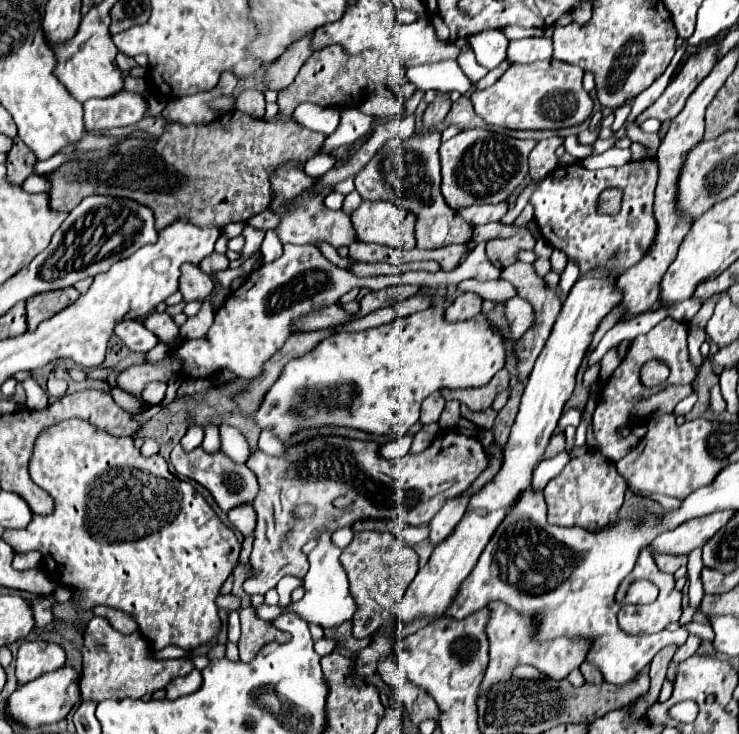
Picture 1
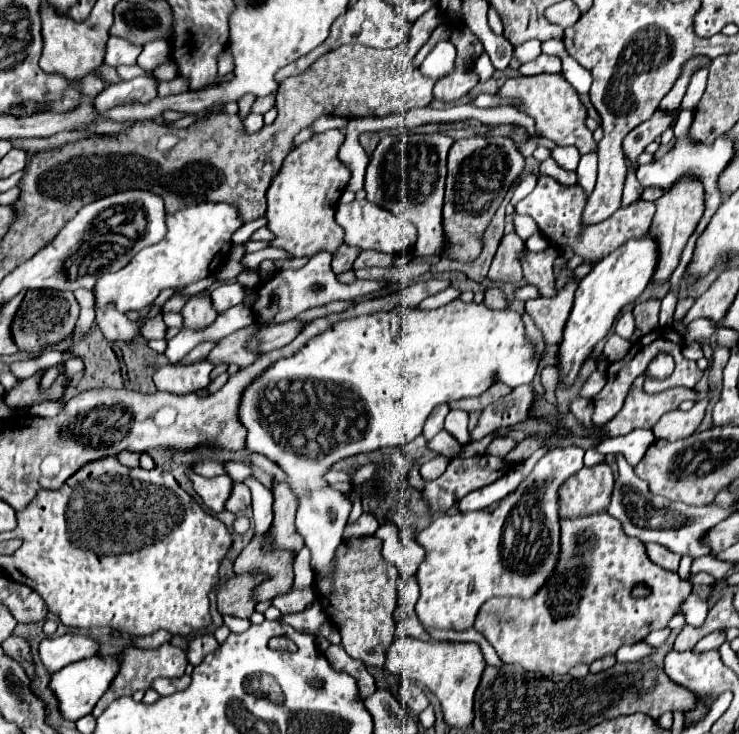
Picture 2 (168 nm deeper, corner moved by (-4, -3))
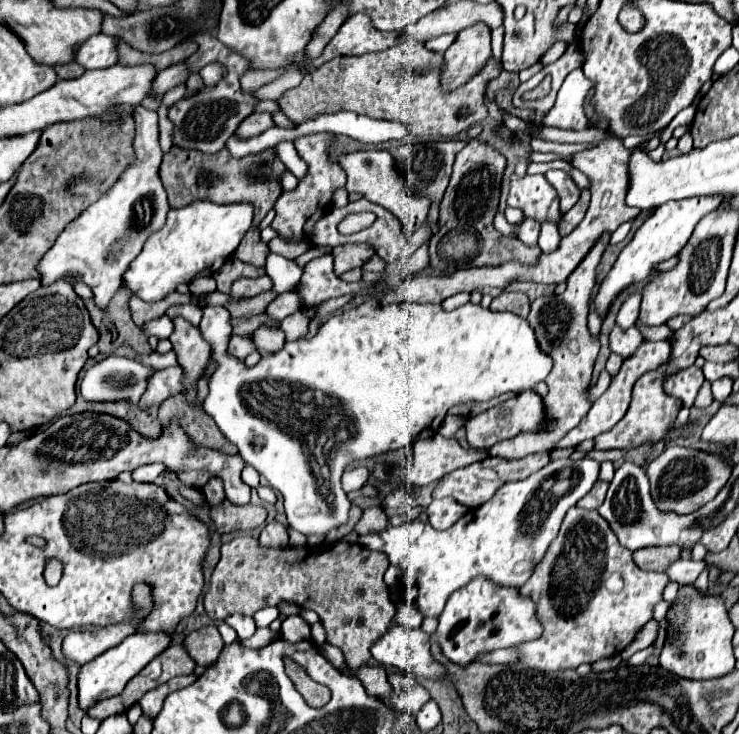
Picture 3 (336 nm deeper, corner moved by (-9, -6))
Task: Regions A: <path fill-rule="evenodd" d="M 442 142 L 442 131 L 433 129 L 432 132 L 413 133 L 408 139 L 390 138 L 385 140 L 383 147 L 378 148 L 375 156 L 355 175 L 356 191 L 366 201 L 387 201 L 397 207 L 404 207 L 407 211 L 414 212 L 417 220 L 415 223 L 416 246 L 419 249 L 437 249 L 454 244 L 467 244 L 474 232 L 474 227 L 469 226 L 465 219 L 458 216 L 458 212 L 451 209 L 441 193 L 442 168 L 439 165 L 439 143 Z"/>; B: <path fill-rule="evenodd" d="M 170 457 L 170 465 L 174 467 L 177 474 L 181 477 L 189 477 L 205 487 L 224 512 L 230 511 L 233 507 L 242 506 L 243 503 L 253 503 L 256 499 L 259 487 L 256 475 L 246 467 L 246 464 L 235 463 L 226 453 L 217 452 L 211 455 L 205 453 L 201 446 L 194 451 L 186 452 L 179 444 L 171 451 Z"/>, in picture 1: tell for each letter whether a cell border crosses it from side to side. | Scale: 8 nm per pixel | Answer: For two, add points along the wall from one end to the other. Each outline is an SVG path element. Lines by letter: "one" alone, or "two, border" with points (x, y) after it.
A: one
B: one

